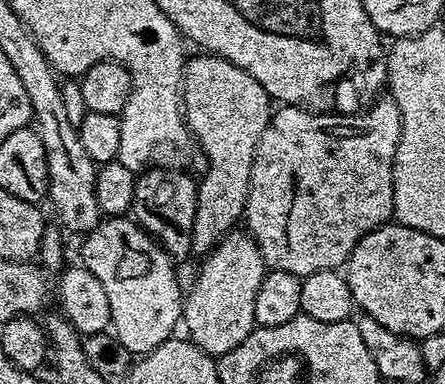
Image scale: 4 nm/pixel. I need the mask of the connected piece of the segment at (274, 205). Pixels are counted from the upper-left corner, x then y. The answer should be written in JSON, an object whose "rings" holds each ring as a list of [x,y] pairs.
{"rings":[[[381,98],[372,105],[373,124],[329,124],[330,117],[318,114],[313,110],[306,110],[301,106],[281,106],[272,113],[267,130],[263,130],[263,138],[259,138],[259,146],[255,150],[255,162],[251,166],[251,182],[249,183],[249,197],[245,203],[244,223],[254,242],[259,246],[261,257],[265,259],[265,267],[269,270],[283,270],[287,274],[307,277],[319,270],[340,269],[348,261],[353,247],[371,230],[390,223],[393,216],[393,163],[395,150],[399,146],[401,137],[401,115],[399,106],[391,98]]]}

